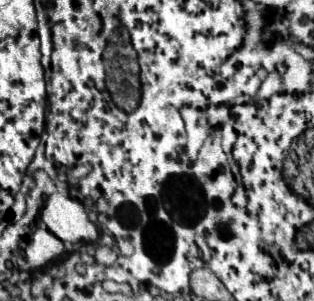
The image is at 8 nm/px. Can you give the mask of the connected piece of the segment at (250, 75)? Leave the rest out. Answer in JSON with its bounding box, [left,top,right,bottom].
[230,65,266,95]

